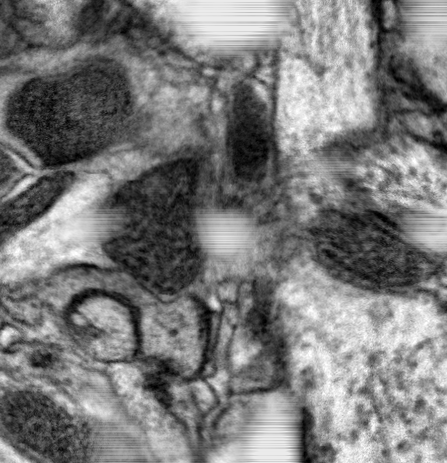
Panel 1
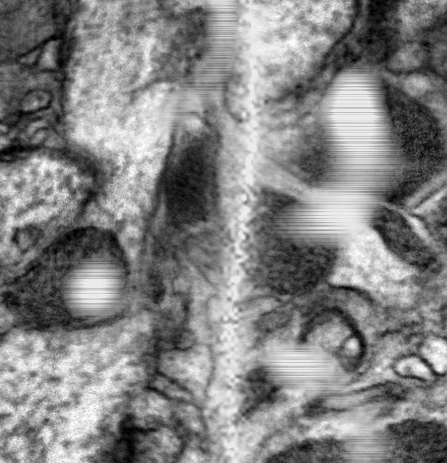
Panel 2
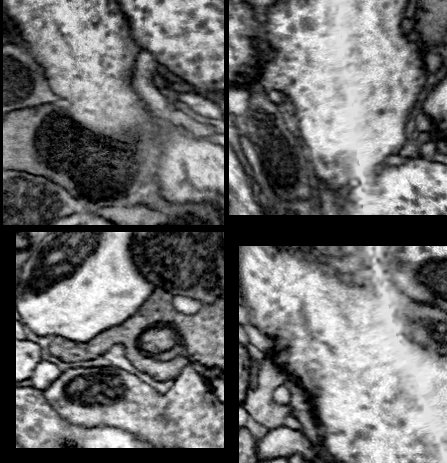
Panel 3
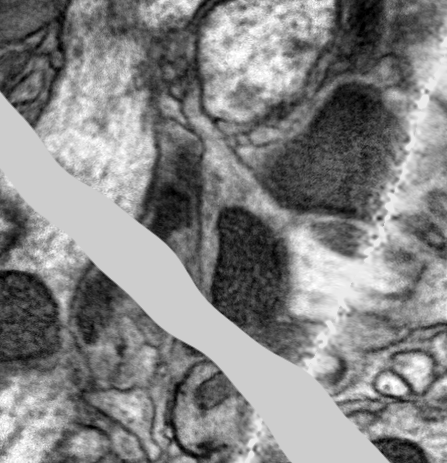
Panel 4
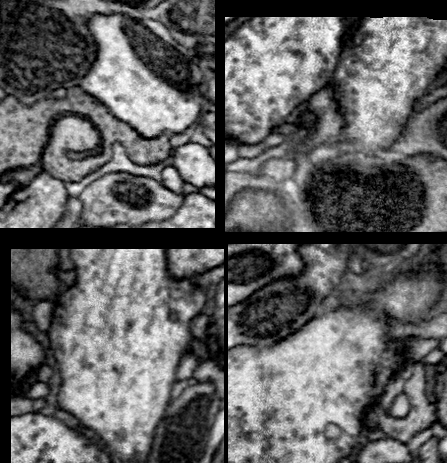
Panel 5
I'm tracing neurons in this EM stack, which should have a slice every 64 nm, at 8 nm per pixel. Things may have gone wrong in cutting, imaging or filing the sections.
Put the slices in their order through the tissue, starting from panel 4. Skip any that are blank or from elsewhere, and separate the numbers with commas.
4, 2, 1, 5, 3

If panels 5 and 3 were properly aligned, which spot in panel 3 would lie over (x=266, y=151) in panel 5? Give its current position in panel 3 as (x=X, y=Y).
(x=188, y=105)

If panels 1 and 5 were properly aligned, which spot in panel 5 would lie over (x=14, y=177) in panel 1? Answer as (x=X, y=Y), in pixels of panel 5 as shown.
(x=169, y=20)

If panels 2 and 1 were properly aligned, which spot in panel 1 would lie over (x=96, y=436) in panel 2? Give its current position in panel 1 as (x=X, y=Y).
(x=331, y=430)

